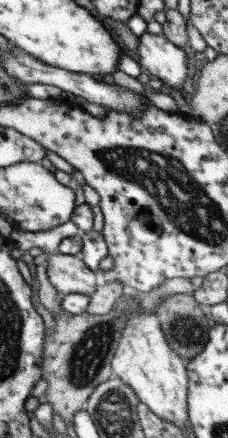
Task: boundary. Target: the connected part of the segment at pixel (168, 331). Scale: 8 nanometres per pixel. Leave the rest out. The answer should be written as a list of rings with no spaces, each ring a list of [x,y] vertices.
[[[177,293],[163,297],[154,314],[167,344],[183,360],[191,360],[207,342],[207,313],[192,295]]]

